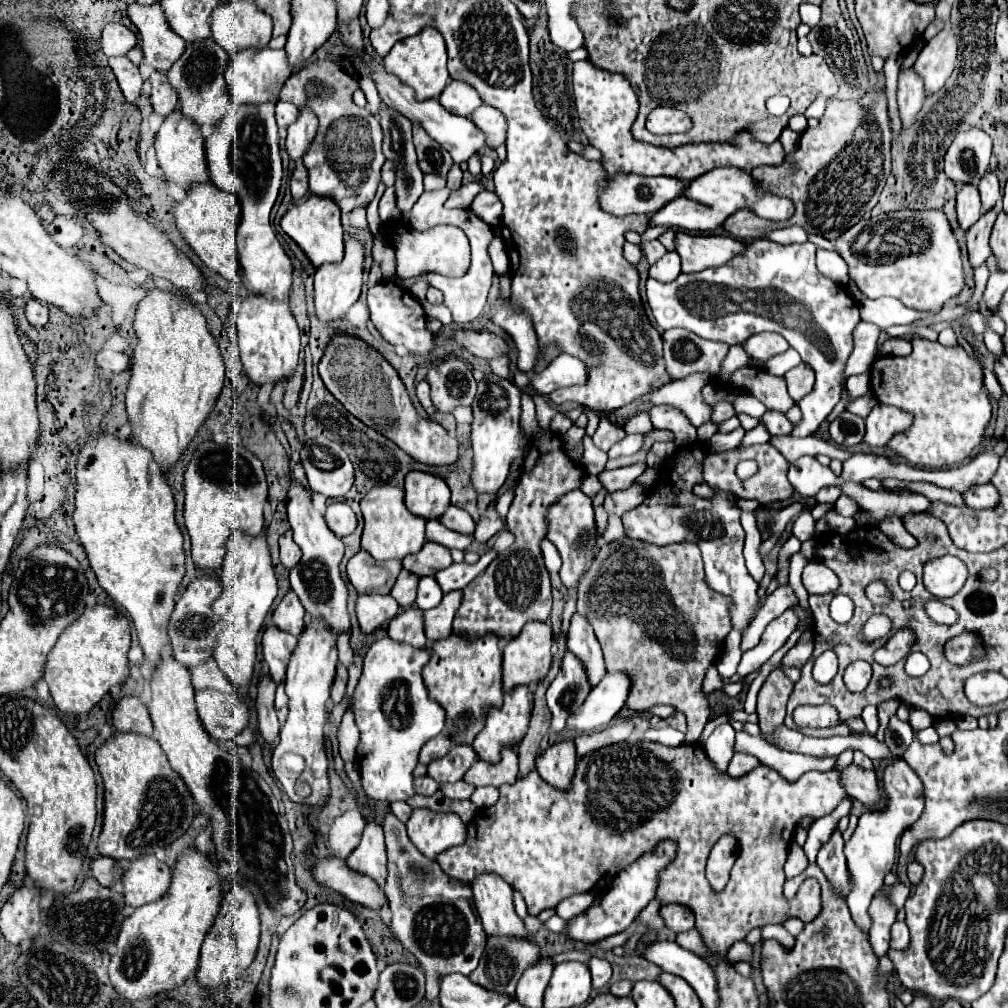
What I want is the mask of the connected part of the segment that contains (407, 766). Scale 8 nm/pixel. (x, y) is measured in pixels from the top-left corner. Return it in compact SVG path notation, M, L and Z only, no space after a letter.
M390 638L374 642L364 656L362 676L354 690L354 716L360 730L356 758L362 788L372 800L394 802L412 798L416 794L414 768L420 748L444 728L446 710L428 696L420 674L428 658L428 648L416 650Z

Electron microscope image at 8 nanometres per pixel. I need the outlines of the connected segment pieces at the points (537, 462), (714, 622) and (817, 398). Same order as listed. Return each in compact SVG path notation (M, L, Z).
M532 396L532 398L534 398L534 404L536 404L536 420L538 420L540 434L536 436L536 440L530 442L530 448L528 448L528 452L524 456L522 474L520 474L518 484L514 488L514 500L512 500L510 512L506 516L506 526L514 534L516 540L514 540L514 544L508 550L504 550L502 554L498 554L490 562L490 566L486 568L484 574L476 576L476 580L470 582L464 588L462 606L458 608L458 612L454 616L454 632L462 634L466 638L476 638L476 636L482 636L482 634L488 634L488 632L492 632L492 634L496 634L500 638L516 636L528 620L546 622L548 614L550 614L550 608L552 608L550 576L548 576L546 566L542 564L542 550L540 550L540 544L542 544L542 540L546 538L546 532L548 532L548 518L546 518L546 514L548 514L548 508L552 504L556 504L560 496L564 496L570 490L578 490L582 486L584 470L566 456L562 440L550 430L550 422L558 414L554 404L550 404L544 396Z
M630 538L604 544L578 586L578 614L592 624L608 672L624 672L630 676L626 706L634 712L646 712L646 708L654 704L670 704L678 708L686 714L690 724L686 738L700 738L710 718L710 706L702 682L706 668L720 656L722 642L732 630L732 606L730 598L714 592L706 584L702 556L696 544L652 546Z
M756 238L748 242L742 254L734 256L728 264L720 268L706 268L702 272L694 274L680 274L672 282L658 282L654 278L646 280L646 296L648 304L652 308L654 320L658 324L658 330L670 330L670 328L684 328L700 338L706 340L718 340L724 344L740 344L746 342L750 336L758 332L776 332L788 340L788 344L802 356L802 360L816 372L816 384L810 394L806 394L798 406L802 410L802 420L794 424L792 434L794 438L812 436L818 426L824 422L824 418L834 410L834 406L840 402L842 392L846 388L844 368L846 360L852 352L852 332L856 324L860 322L858 304L852 300L852 296L842 290L838 284L834 284L830 278L822 276L816 270L814 264L816 246L810 242L804 244L776 244L766 238Z

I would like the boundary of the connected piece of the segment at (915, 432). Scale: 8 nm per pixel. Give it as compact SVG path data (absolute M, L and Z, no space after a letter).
M912 338L912 354L904 358L896 356L880 356L870 368L870 388L880 404L902 408L904 412L910 412L914 416L912 424L894 434L888 442L888 448L894 450L898 456L906 458L912 466L918 468L952 468L960 466L966 458L972 456L972 452L982 444L986 426L990 422L990 400L982 392L982 364L978 360L978 354L968 356L962 346L956 348L944 348L938 342L930 342L926 338Z

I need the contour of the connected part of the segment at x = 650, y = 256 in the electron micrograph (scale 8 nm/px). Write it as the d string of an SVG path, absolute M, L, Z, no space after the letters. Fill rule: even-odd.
M650 240L650 242L642 242L640 244L640 248L642 248L642 254L644 254L644 258L648 260L648 264L654 264L658 258L662 258L664 256L664 252L666 252L666 248L658 242L658 240Z

